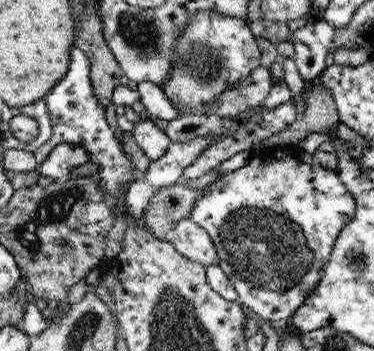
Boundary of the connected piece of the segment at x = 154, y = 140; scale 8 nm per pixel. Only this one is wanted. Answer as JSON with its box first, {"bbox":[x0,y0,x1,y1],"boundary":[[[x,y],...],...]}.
{"bbox":[134,118,172,162],"boundary":[[[152,118],[140,120],[134,126],[134,139],[150,162],[157,161],[166,154],[172,142]]]}

